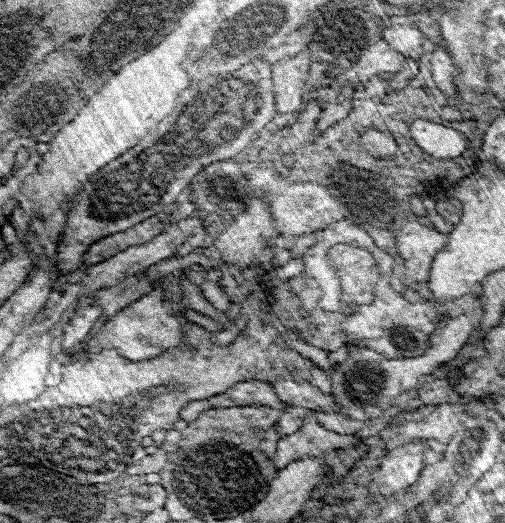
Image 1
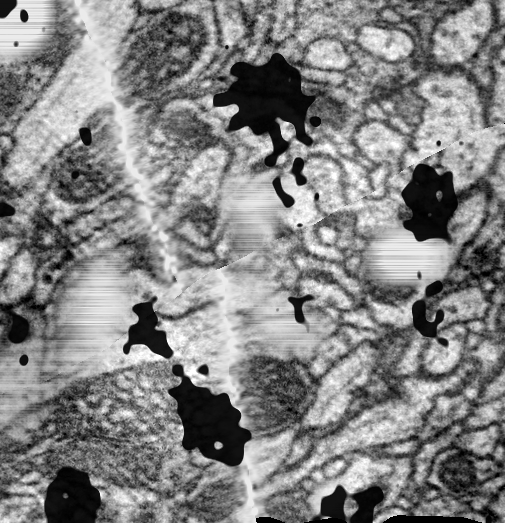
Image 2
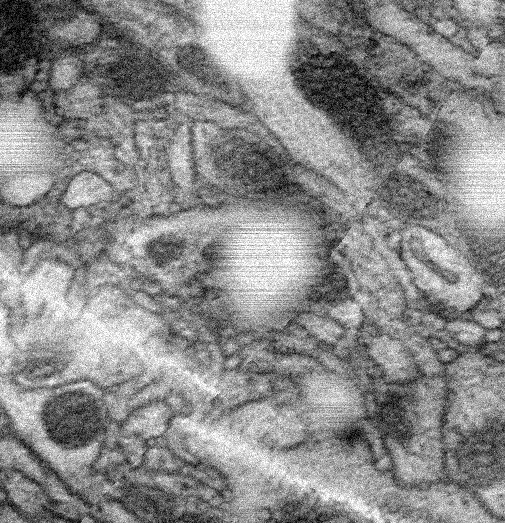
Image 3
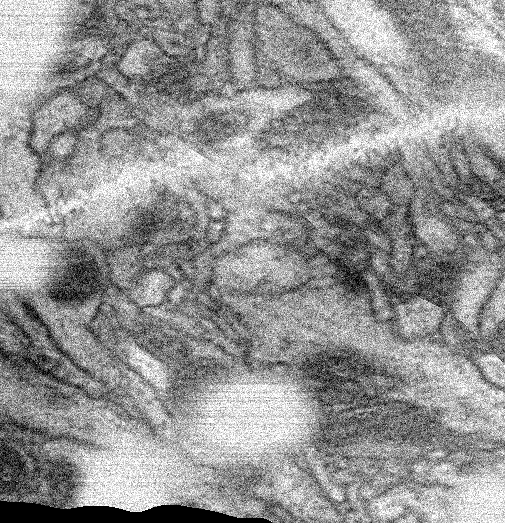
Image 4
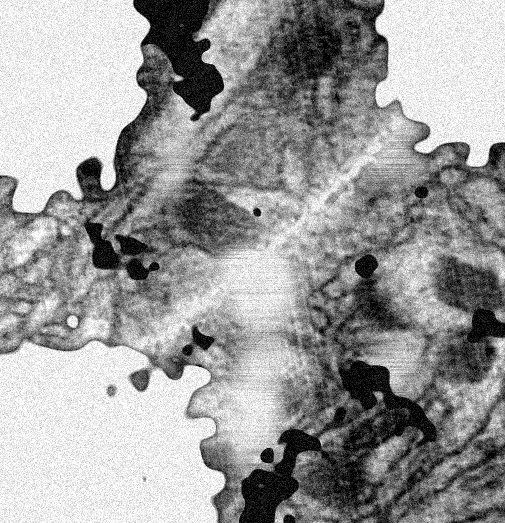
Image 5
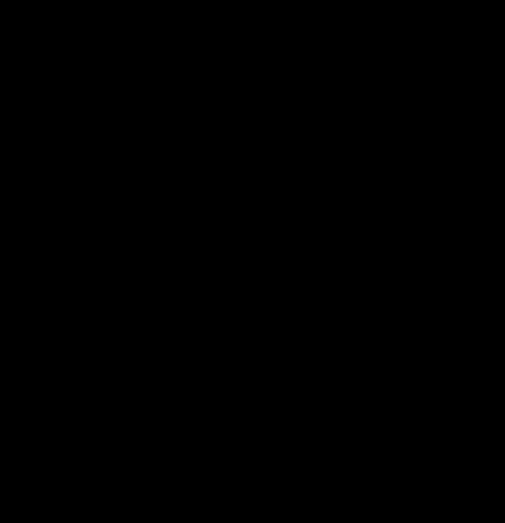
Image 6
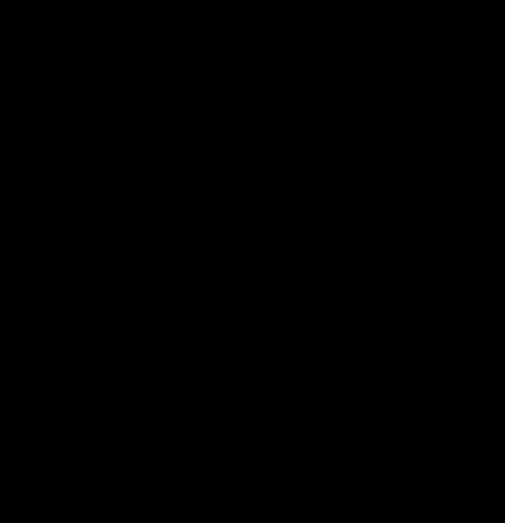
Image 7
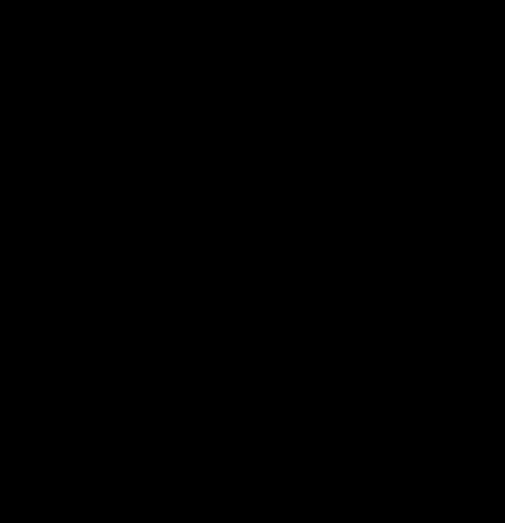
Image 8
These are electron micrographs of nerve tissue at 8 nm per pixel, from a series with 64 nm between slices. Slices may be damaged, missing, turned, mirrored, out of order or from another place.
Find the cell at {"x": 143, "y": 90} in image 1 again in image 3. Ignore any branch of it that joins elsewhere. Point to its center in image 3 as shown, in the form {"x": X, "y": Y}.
{"x": 310, "y": 136}

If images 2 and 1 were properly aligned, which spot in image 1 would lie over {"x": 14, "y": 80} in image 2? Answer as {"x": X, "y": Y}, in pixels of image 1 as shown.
{"x": 62, "y": 91}

